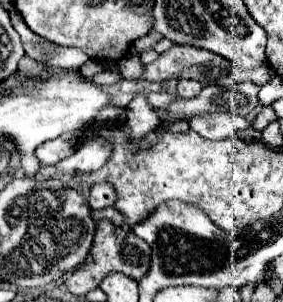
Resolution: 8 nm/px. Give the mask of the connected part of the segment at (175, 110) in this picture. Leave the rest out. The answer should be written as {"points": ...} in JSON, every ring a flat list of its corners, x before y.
{"points":[[240,83,234,87,204,87,192,99,174,99,172,103,158,107,156,115,166,121,168,115,190,121,192,117,206,113,234,113,246,117,258,105,258,83]]}

